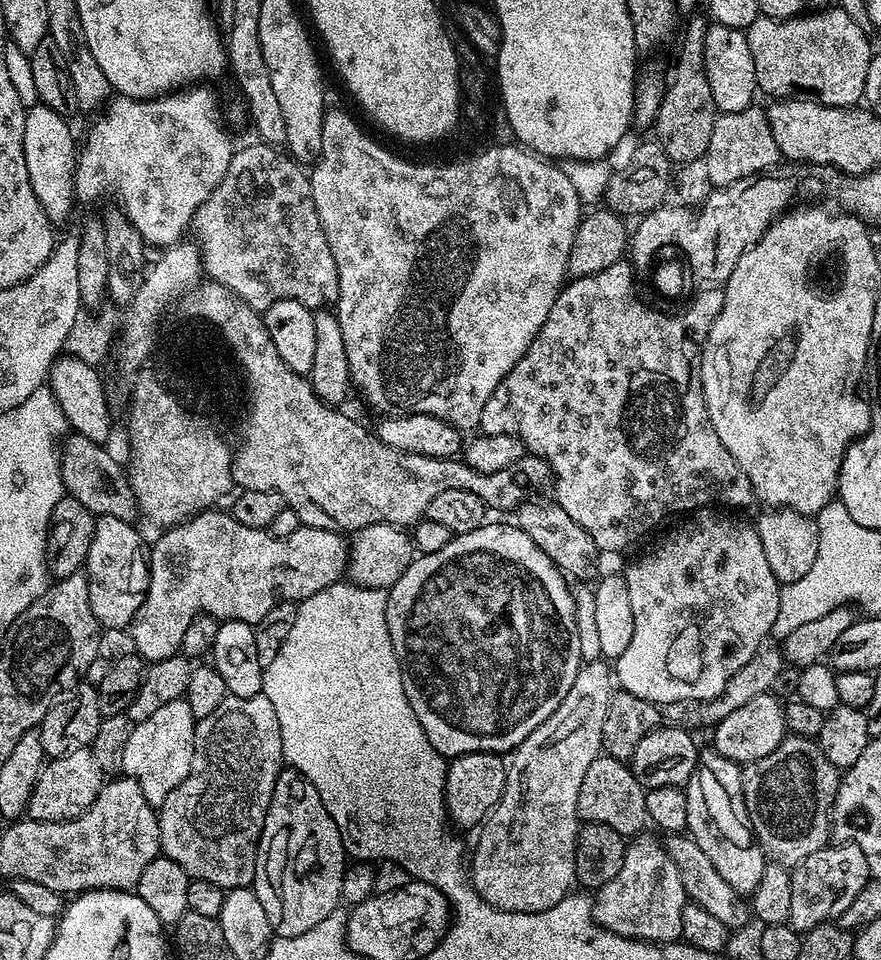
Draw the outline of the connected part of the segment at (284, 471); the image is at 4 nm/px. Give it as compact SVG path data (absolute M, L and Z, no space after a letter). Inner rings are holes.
M263 316L256 320L256 324L248 324L248 328L240 324L236 352L240 352L240 360L250 370L252 384L256 388L256 411L251 414L256 424L284 424L292 436L268 436L264 428L256 428L256 424L252 424L252 440L235 449L232 459L233 485L244 490L275 490L282 494L285 505L298 514L303 527L355 534L359 528L375 524L412 526L424 516L426 506L430 506L430 501L437 494L442 494L442 490L470 490L470 494L478 494L478 498L482 498L485 509L497 508L500 512L511 513L521 504L543 497L540 495L553 487L552 467L531 454L525 454L521 460L514 462L514 466L506 466L506 470L482 474L460 458L426 458L426 454L410 454L406 450L386 446L386 442L376 437L375 431L368 429L367 432L354 417L340 412L344 410L322 402L318 394L314 394L307 375L290 370L290 366L282 362L266 330Z

